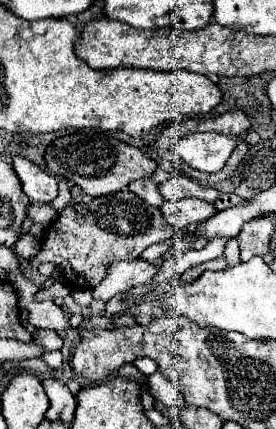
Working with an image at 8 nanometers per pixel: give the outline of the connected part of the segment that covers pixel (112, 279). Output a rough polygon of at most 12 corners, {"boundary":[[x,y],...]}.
{"boundary":[[143,259],[113,261],[93,297],[109,301],[149,283],[157,267]]}

